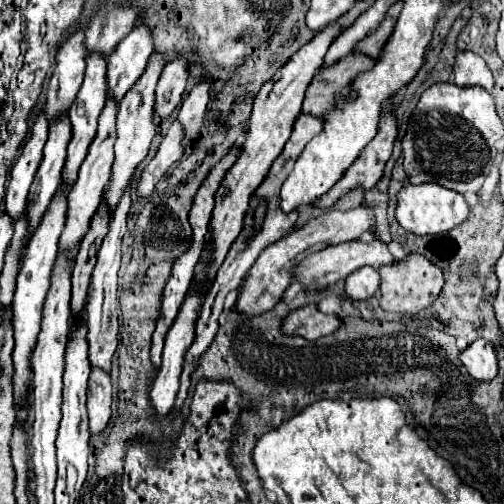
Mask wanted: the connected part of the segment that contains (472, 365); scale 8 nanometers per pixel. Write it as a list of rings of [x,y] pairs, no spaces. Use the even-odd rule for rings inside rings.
[[[485,339],[473,341],[467,351],[461,353],[461,363],[469,371],[471,377],[479,381],[491,381],[497,375],[497,349],[493,343]]]

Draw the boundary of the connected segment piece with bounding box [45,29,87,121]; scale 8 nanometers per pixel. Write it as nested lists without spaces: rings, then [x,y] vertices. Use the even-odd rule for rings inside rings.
[[[77,29],[57,47],[55,55],[57,67],[49,81],[47,109],[45,109],[49,121],[53,121],[57,115],[67,113],[71,103],[75,101],[75,95],[79,93],[79,87],[83,83],[85,57],[87,57],[87,47],[83,29]]]

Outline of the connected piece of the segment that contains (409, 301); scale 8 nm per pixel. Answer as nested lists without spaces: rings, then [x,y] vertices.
[[[411,253],[403,259],[399,259],[395,265],[387,265],[379,269],[381,275],[381,287],[379,287],[379,305],[385,311],[395,311],[395,313],[407,313],[415,315],[429,307],[437,295],[441,293],[443,287],[443,273],[439,267],[435,267],[427,257],[419,253]]]

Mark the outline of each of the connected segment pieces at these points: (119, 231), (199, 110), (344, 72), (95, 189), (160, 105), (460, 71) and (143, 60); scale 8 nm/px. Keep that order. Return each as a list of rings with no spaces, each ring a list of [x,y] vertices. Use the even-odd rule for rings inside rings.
[[[131,183],[127,191],[123,191],[123,199],[119,199],[119,207],[115,207],[115,215],[109,221],[109,233],[103,239],[103,245],[97,255],[97,265],[91,275],[91,287],[87,297],[87,341],[89,341],[89,361],[103,371],[111,371],[111,357],[117,349],[117,335],[119,335],[119,299],[117,299],[117,271],[121,261],[121,239],[127,231],[127,215],[131,207]]]
[[[201,81],[199,85],[195,85],[189,91],[187,99],[183,101],[183,105],[179,109],[179,123],[183,125],[185,141],[199,137],[203,117],[207,113],[207,103],[209,103],[209,83]]]
[[[351,53],[347,55],[347,59],[339,59],[339,63],[319,69],[315,73],[315,79],[311,81],[311,87],[307,87],[301,113],[321,117],[325,111],[333,107],[335,91],[347,91],[347,87],[359,75],[359,71],[367,71],[369,67],[373,67],[373,63],[375,59],[363,53]]]
[[[107,99],[105,107],[99,115],[97,135],[89,145],[87,157],[85,157],[81,169],[79,169],[79,177],[77,177],[77,181],[75,181],[71,193],[69,193],[67,223],[65,223],[63,235],[59,239],[59,249],[63,249],[63,251],[71,251],[71,253],[77,251],[79,239],[83,239],[83,235],[87,233],[91,217],[95,215],[95,211],[97,211],[97,207],[103,199],[103,187],[107,187],[107,179],[111,177],[111,159],[115,159],[115,151],[113,151],[113,145],[115,145],[115,115],[117,115],[117,103],[111,103],[111,99]]]
[[[175,55],[173,61],[169,61],[159,77],[157,93],[155,93],[155,113],[163,119],[167,117],[179,103],[187,85],[189,77],[189,63],[185,57]]]
[[[459,51],[453,63],[453,83],[457,85],[479,85],[485,91],[493,89],[493,75],[485,59],[473,51]]]
[[[137,19],[129,35],[117,43],[115,53],[107,57],[107,81],[109,81],[109,97],[117,101],[133,87],[139,75],[147,67],[147,59],[153,53],[151,29],[143,19]]]

